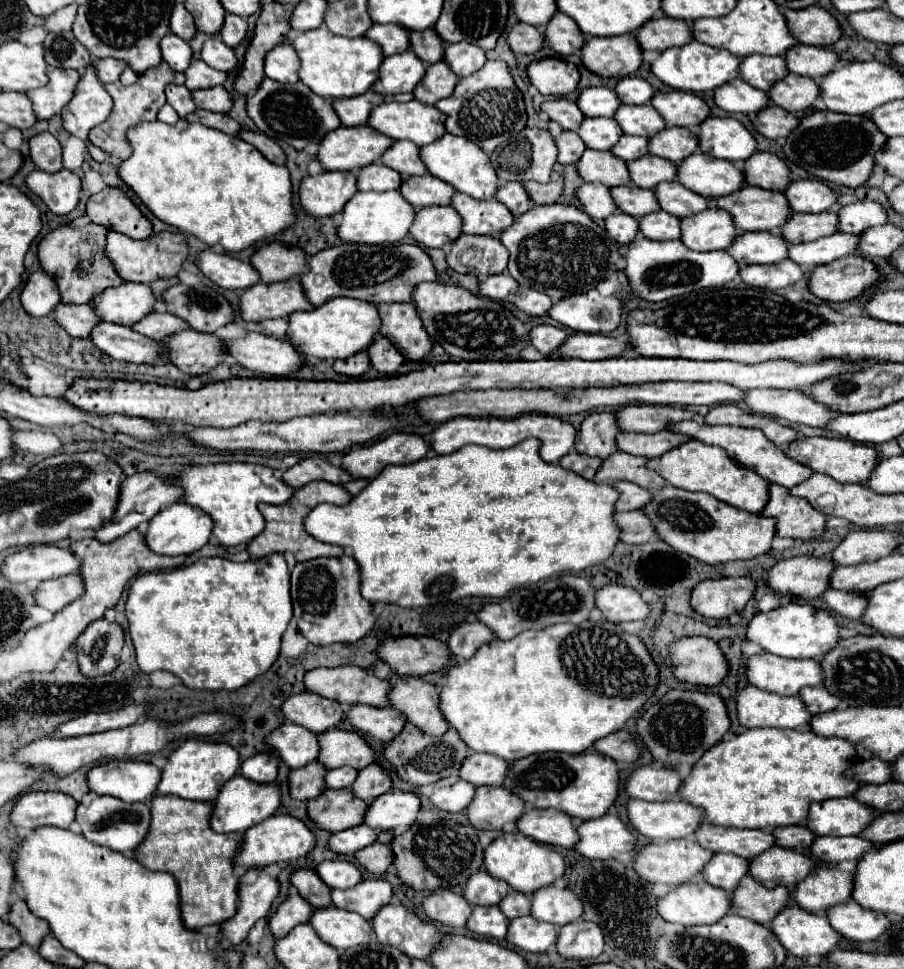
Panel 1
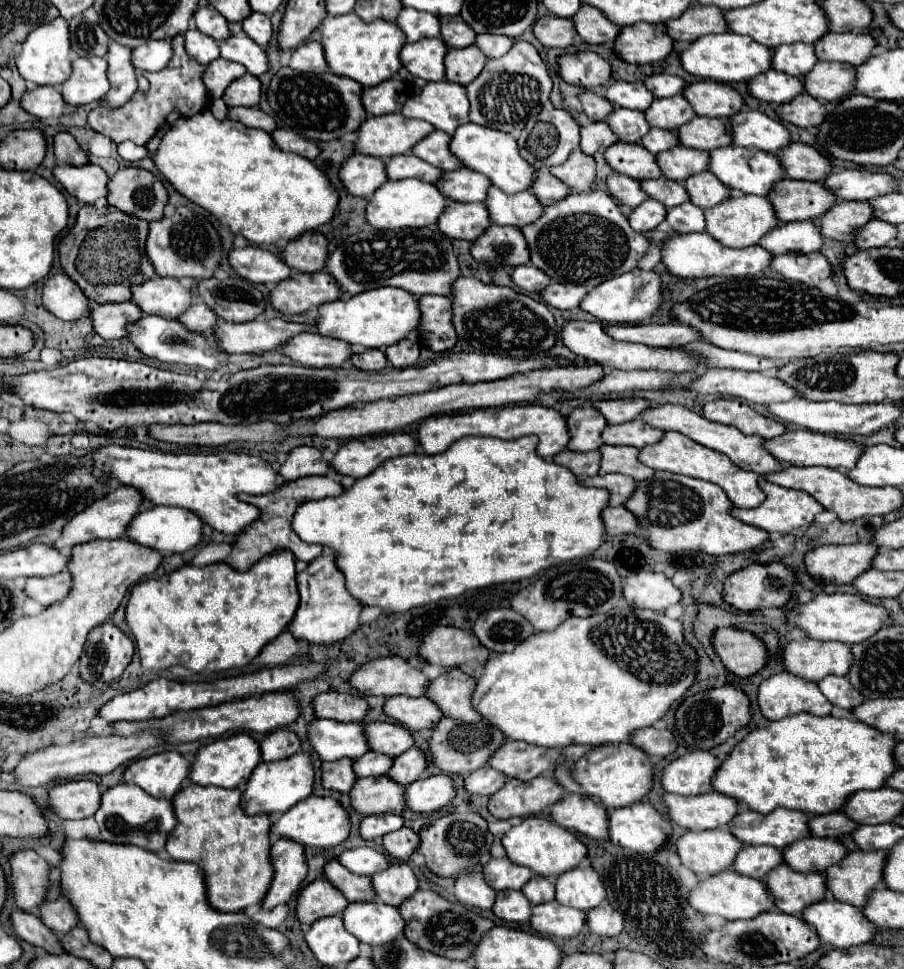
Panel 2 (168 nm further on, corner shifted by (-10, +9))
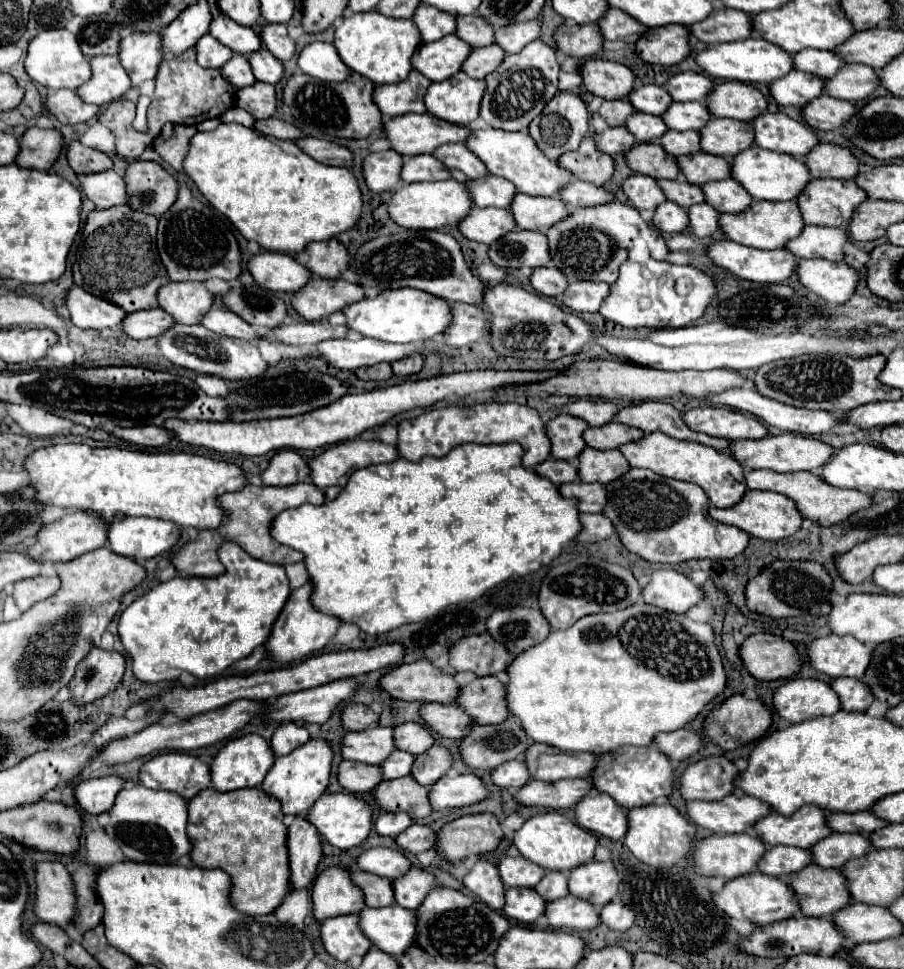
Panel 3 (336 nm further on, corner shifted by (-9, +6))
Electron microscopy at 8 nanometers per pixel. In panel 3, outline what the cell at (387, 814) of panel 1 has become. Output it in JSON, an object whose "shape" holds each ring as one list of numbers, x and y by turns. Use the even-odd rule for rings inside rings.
{"shape":[[452,774,442,776,430,786,432,810,460,808,486,798,486,788,474,774]]}

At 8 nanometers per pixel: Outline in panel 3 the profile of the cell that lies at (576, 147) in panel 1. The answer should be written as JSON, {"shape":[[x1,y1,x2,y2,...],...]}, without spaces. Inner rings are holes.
{"shape":[[608,128,604,132,596,132,594,136,594,144,598,146,598,150,602,150,604,154,618,154,618,152,626,152,634,146,634,136,624,128]]}

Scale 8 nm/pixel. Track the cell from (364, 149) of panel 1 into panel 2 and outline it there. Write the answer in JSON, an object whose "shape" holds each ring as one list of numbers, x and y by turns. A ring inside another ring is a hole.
{"shape":[[401,113,369,117,359,127,357,149,365,155,387,159,411,151,431,131,435,131,431,123,409,119]]}

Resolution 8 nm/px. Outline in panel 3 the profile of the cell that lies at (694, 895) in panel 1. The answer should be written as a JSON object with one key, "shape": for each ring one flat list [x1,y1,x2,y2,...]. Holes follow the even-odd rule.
{"shape":[[760,872,728,880,720,892,712,892,712,898,714,898,714,906,718,906,718,910,728,914,730,918,748,920,758,926,766,926,790,918,798,912,798,902,794,898,794,892,788,888,788,884]]}

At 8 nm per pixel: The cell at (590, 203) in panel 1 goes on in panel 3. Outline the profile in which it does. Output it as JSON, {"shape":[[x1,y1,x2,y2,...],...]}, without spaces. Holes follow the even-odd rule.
{"shape":[[634,174,626,178,622,182,622,190,628,196,628,200,636,206,636,210,640,210,642,214,654,212,656,206,666,200,656,180,650,176,642,176,642,174]]}

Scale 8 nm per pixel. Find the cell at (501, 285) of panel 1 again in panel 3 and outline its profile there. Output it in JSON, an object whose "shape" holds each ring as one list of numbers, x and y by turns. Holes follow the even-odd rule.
{"shape":[[534,268,532,270,532,276,530,276,530,286,542,294,542,296,550,296,550,298,556,298,560,296,564,290,566,290,566,276,556,270,556,268]]}

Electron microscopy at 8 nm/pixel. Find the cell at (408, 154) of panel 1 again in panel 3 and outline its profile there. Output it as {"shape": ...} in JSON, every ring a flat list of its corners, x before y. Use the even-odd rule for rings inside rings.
{"shape":[[462,142,438,146,438,150,434,150,432,154,434,154,434,158,438,158,444,164,446,170,460,170,466,174,468,180,488,174,486,166]]}

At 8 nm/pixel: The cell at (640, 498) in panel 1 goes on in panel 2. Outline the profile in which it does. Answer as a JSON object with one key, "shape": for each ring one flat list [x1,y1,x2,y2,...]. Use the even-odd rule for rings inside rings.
{"shape":[[609,473,609,475,595,475,587,479,579,479,581,485,585,487,601,487,609,491,609,505,617,507,623,505,623,499,635,491,635,481,631,477,619,475,619,473]]}

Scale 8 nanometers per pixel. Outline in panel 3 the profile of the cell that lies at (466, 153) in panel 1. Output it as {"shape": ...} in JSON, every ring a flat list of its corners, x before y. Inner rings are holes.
{"shape":[[494,128,474,130,466,138,466,146,470,146,470,150,474,150,478,158,482,158,490,174,510,180,518,192,528,196,554,196,562,186,572,180,572,174,562,170,556,162,548,160,526,132,504,132]]}

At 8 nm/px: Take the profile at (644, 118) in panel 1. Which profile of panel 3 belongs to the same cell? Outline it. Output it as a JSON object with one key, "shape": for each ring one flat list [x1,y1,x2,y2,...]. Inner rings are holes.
{"shape":[[672,102,666,108,666,114,662,114,662,120,666,120,668,130,700,130,708,120,710,112,700,102]]}

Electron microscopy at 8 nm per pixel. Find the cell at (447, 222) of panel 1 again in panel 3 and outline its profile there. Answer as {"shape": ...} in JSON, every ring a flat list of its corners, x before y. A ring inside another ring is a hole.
{"shape":[[474,208,458,224,462,236,480,244,492,244,514,228,514,218,510,210,504,208]]}

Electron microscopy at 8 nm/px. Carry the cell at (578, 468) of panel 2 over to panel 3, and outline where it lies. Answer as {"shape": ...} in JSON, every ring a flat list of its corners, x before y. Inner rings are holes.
{"shape":[[548,458,542,462,538,468,534,468,540,476,548,478,554,484,566,484,566,482,576,482,578,480,578,468,570,460,558,460,558,458]]}

